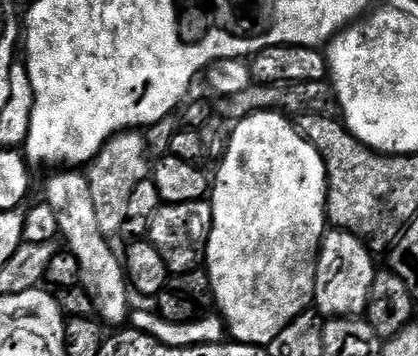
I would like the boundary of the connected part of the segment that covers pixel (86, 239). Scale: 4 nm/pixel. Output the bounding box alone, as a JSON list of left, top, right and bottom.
[44,170,132,325]

